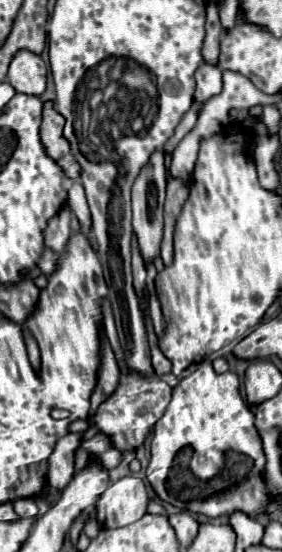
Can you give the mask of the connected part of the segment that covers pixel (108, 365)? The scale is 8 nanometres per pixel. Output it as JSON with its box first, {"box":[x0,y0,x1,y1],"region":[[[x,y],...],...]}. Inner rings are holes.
{"box":[89,338,119,414],"region":[[[103,338],[101,370],[99,370],[99,380],[97,380],[95,392],[91,396],[89,414],[93,414],[93,410],[97,410],[97,406],[101,406],[101,402],[105,402],[105,398],[109,398],[109,394],[113,394],[113,390],[117,390],[117,378],[119,378],[117,362],[113,358],[113,352],[111,352],[111,346],[109,346],[107,338]]]}

